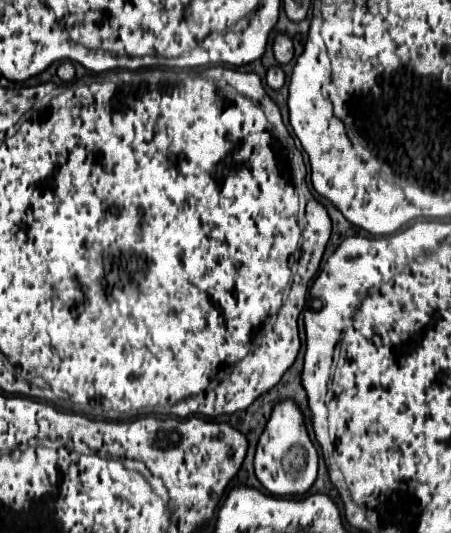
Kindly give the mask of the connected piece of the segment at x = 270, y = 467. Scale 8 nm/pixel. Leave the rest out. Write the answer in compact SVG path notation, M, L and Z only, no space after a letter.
M282 399L272 409L272 415L258 439L256 455L254 455L254 471L258 481L278 497L288 495L304 495L312 483L316 481L318 473L318 449L314 447L304 415L294 399Z

